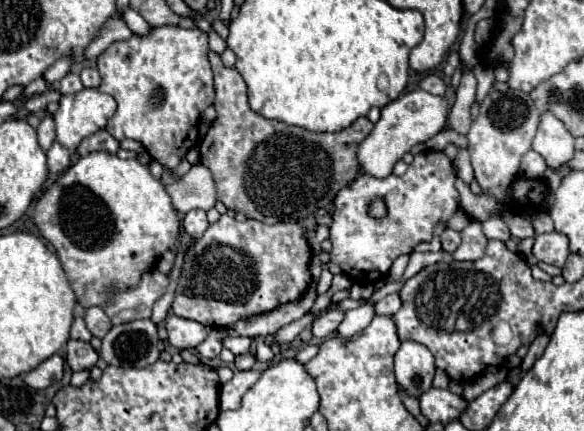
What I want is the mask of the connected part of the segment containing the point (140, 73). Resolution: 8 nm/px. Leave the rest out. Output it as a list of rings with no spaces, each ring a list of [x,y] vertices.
[[[161,26],[153,28],[147,38],[135,38],[131,36],[125,42],[113,42],[99,58],[97,58],[97,70],[101,72],[101,86],[99,90],[105,94],[111,94],[117,100],[117,112],[115,116],[107,122],[107,132],[117,138],[131,138],[137,140],[145,146],[149,156],[157,160],[163,168],[165,174],[161,178],[163,184],[175,182],[171,176],[181,158],[187,154],[189,148],[195,146],[197,136],[199,136],[199,120],[201,112],[213,102],[215,90],[213,90],[213,72],[209,64],[209,36],[207,32],[199,28],[177,28],[177,26]]]

